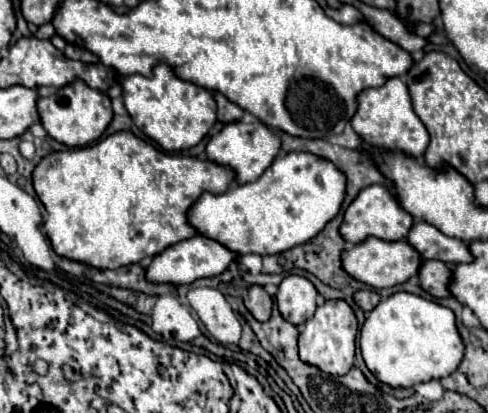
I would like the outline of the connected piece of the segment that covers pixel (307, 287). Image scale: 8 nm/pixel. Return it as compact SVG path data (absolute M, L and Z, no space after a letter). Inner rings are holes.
M295 274L283 278L283 282L279 284L279 292L275 296L281 316L295 326L301 326L315 314L315 298L315 286L307 278Z

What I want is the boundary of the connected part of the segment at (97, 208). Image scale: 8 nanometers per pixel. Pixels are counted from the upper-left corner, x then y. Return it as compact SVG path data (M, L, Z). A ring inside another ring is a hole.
M115 132L91 146L53 152L33 170L33 188L47 212L43 228L53 250L63 258L93 268L121 268L135 264L143 258L153 258L167 246L195 236L195 228L187 222L187 210L191 204L203 192L225 192L233 180L235 174L227 166L219 166L211 160L169 154L137 138L133 132Z

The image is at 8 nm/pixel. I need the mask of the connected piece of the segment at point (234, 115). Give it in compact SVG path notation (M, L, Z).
M215 94L215 102L217 102L217 120L223 124L231 124L231 122L239 122L243 118L243 110L229 102L223 94Z

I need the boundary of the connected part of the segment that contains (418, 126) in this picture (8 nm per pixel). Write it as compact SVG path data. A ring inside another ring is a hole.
M399 76L387 78L387 82L379 88L365 88L357 94L357 112L351 118L351 126L359 134L359 138L365 140L365 144L373 148L401 150L415 158L421 158L429 144L427 128L421 124L419 116L413 112L409 90Z

